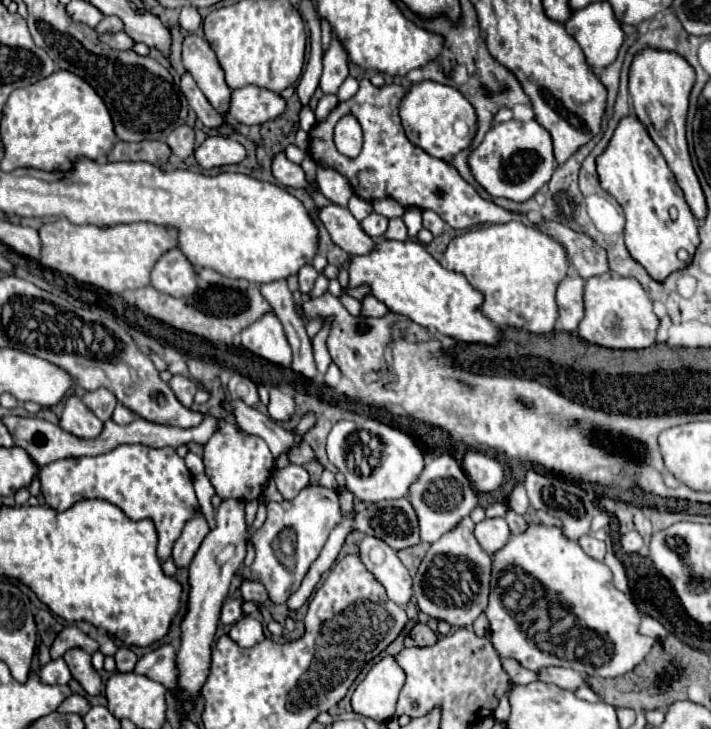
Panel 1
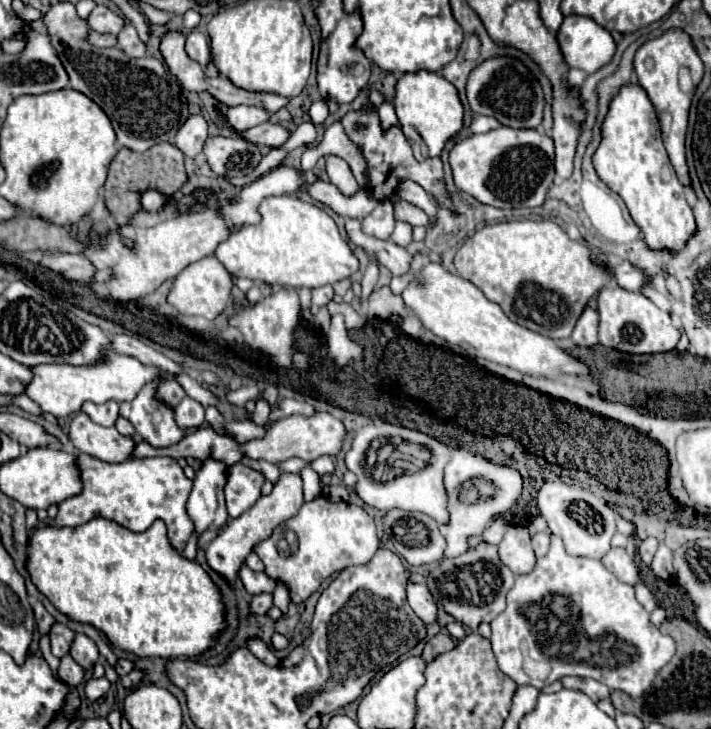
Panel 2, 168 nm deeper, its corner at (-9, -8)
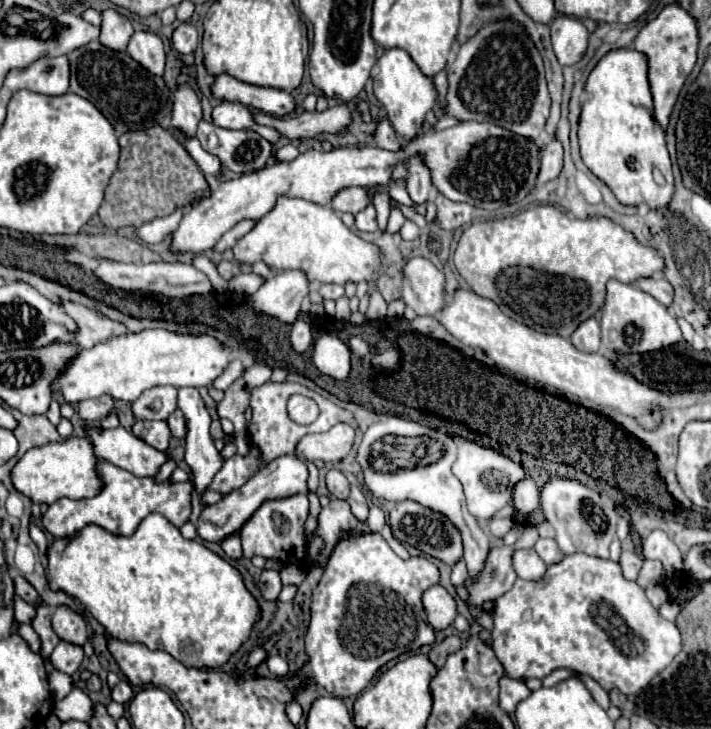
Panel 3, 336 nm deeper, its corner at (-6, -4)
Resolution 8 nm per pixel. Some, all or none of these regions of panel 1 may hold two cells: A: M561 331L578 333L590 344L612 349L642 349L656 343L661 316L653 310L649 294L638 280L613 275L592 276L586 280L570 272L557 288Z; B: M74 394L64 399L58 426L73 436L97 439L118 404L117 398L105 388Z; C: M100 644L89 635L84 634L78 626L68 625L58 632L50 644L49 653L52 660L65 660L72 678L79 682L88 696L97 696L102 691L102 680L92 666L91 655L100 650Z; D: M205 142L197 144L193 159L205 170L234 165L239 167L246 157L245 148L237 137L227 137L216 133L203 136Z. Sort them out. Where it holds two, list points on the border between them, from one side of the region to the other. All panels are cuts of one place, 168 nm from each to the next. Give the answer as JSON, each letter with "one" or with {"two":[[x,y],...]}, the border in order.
{"A":{"two":[[585,280],[583,287],[584,313],[578,323],[578,332]]},"B":{"two":[[79,394],[78,396],[82,403],[103,422]]},"C":{"two":[[91,654],[82,647],[77,646],[71,647],[63,656]]},"D":"one"}

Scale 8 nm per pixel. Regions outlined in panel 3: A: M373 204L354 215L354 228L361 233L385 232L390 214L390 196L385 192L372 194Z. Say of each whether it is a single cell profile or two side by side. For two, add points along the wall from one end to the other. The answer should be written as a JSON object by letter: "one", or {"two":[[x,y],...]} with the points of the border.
{"A":{"two":[[373,204],[376,218],[379,231]]}}

